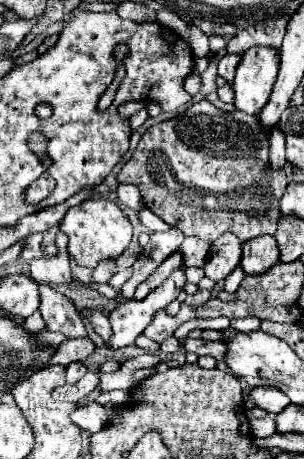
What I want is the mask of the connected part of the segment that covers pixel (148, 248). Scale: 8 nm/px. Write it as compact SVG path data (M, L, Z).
M170 228L166 232L150 234L150 242L136 256L136 262L132 266L132 270L134 270L132 278L122 286L122 296L132 298L136 286L140 282L144 282L172 252L176 252L180 248L182 240L184 240L184 234L176 228Z

